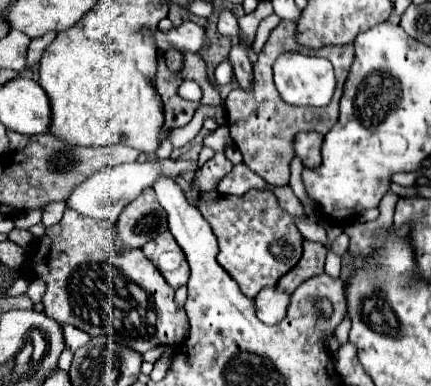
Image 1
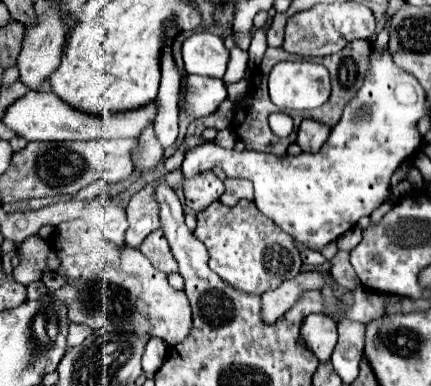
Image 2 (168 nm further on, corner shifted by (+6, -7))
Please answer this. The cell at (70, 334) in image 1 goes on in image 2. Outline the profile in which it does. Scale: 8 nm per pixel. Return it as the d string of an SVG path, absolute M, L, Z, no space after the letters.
M70 324L70 332L68 332L68 348L82 344L94 330L84 326L84 324Z

